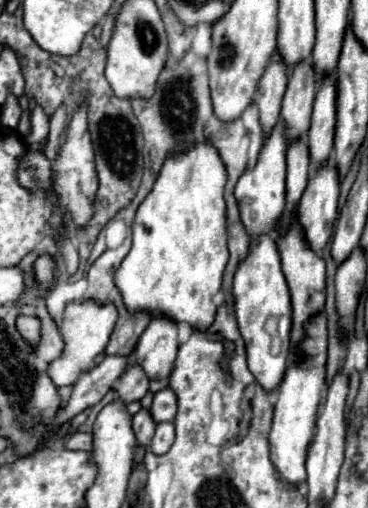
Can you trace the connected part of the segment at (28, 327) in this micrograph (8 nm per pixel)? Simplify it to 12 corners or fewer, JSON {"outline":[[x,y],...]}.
{"outline":[[18,318],[16,326],[28,344],[36,344],[40,322]]}

